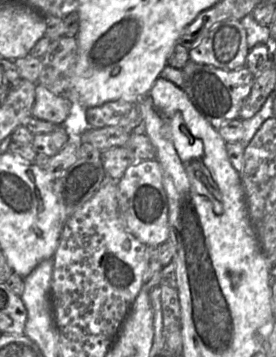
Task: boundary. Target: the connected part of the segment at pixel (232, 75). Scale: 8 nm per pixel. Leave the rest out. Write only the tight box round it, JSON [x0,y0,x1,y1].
[182,59,254,130]

